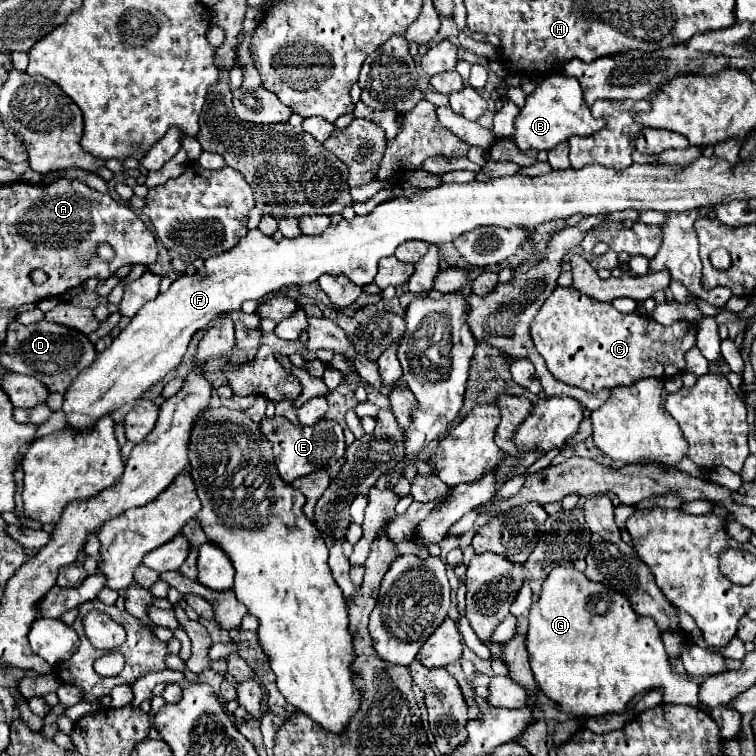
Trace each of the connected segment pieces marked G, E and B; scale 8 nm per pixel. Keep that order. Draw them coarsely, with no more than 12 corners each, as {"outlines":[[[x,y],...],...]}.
{"outlines":[[[555,567],[525,639],[563,713],[697,705],[649,617]],[[283,415],[259,429],[283,481],[329,469],[345,455],[343,429]],[[549,73],[515,119],[515,145],[553,149],[605,127],[581,85]]]}

